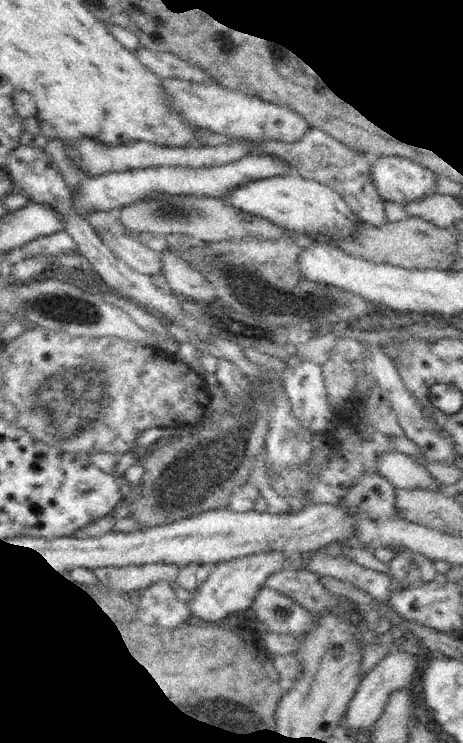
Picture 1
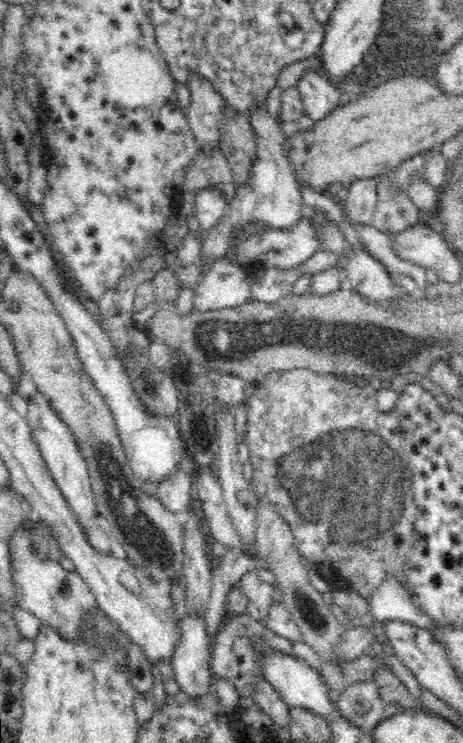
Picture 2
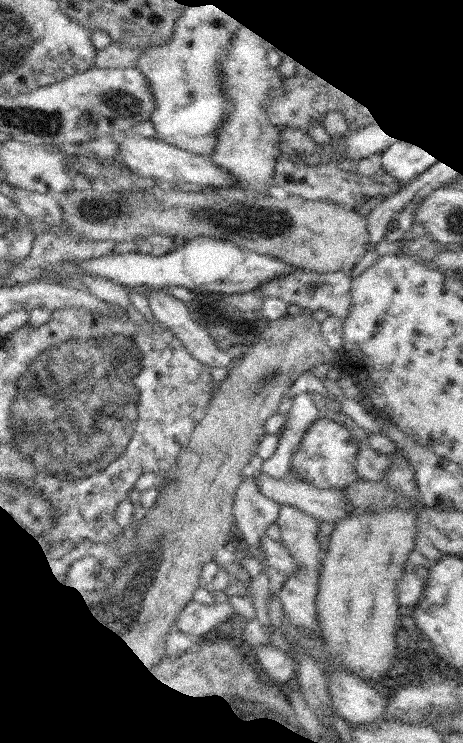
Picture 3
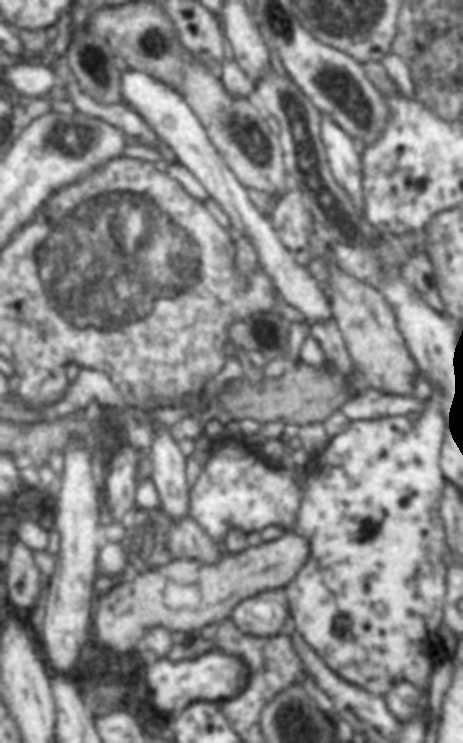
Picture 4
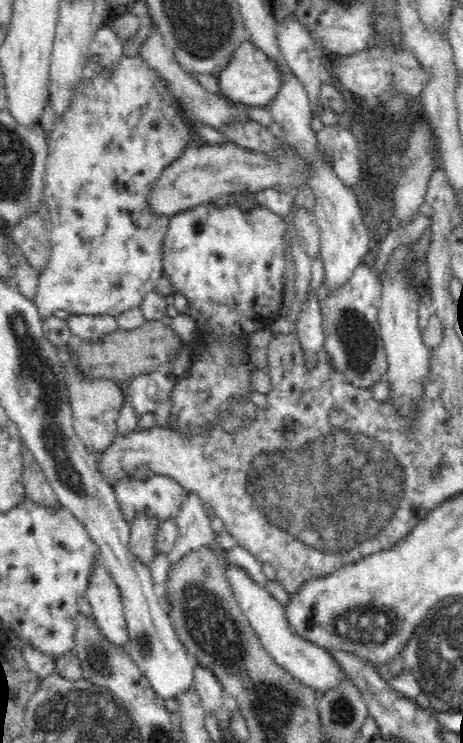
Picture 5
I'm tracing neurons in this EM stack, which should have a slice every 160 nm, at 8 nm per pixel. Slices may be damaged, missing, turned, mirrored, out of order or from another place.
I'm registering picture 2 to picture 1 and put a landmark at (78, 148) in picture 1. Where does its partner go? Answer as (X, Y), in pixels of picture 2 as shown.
(142, 626)

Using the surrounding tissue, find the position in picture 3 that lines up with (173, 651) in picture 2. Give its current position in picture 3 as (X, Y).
(33, 169)

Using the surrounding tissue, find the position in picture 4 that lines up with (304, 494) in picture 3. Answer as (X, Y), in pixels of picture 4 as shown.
(185, 510)

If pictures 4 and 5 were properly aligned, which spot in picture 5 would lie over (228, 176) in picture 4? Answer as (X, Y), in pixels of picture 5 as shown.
(216, 565)

